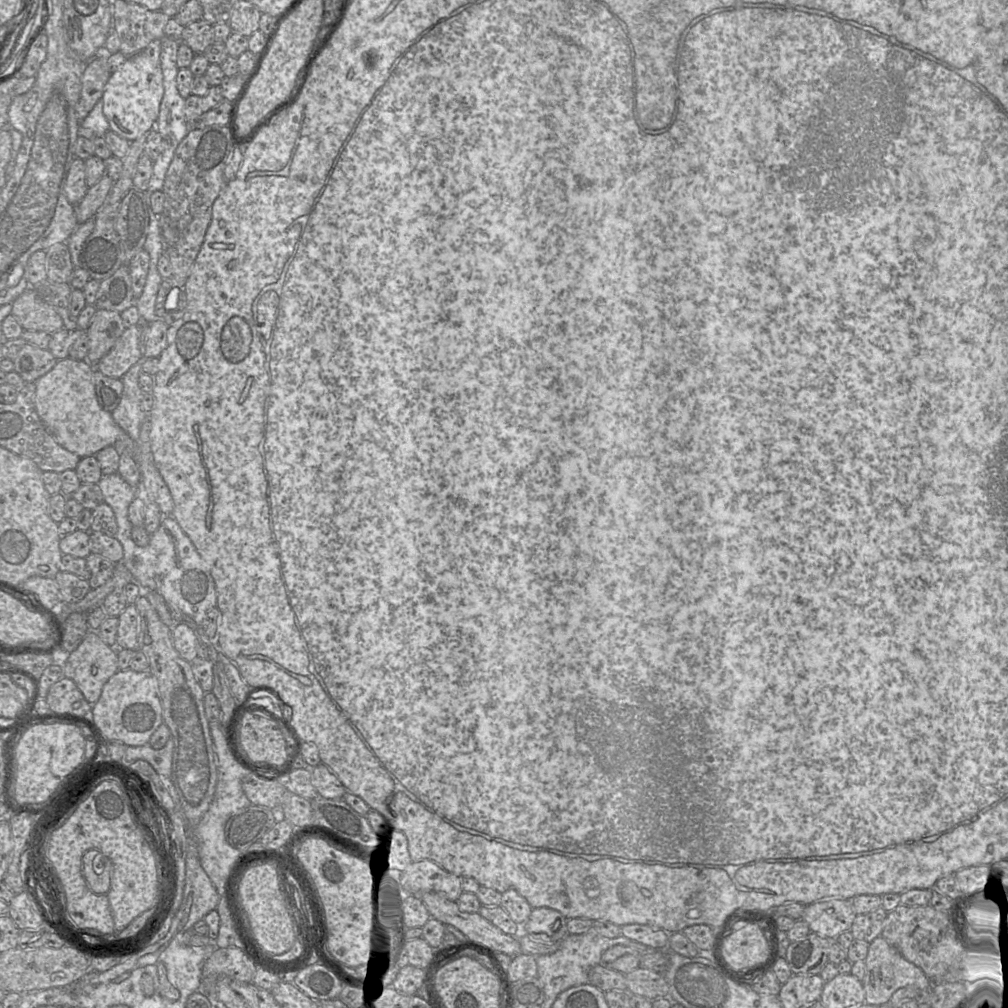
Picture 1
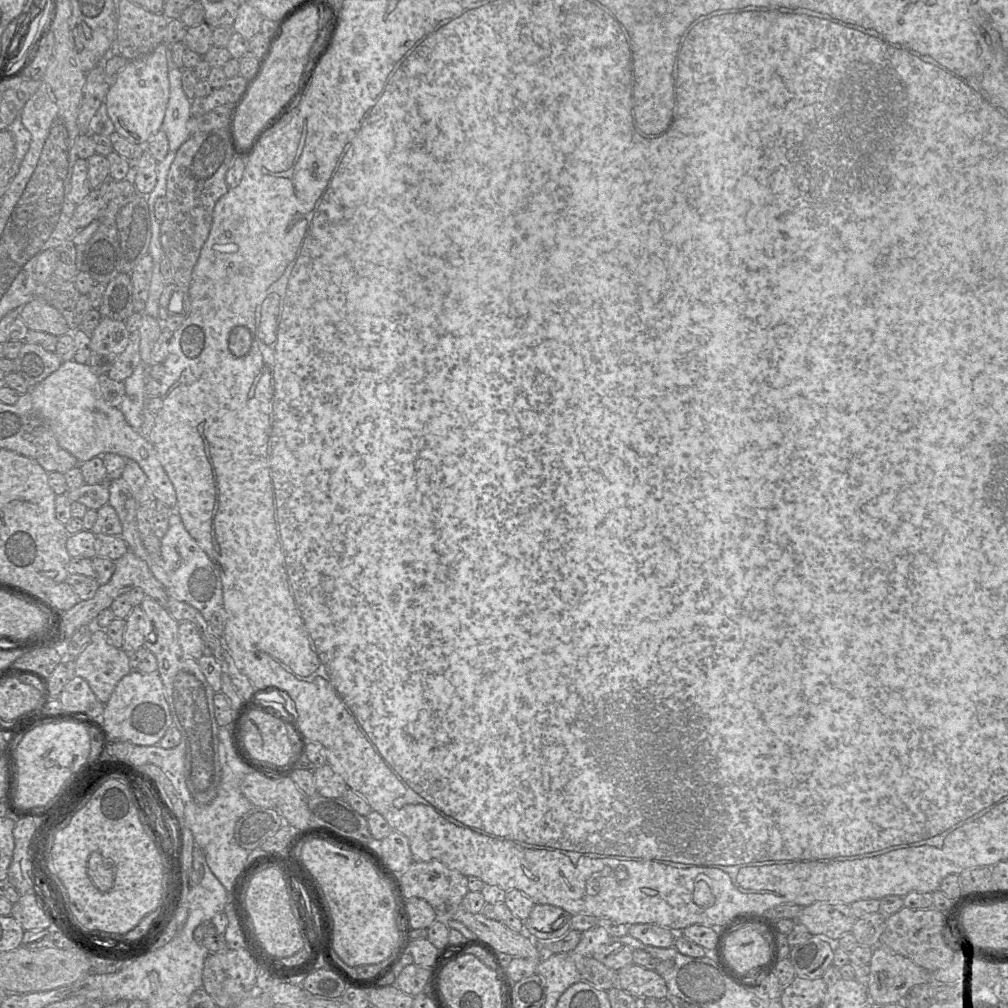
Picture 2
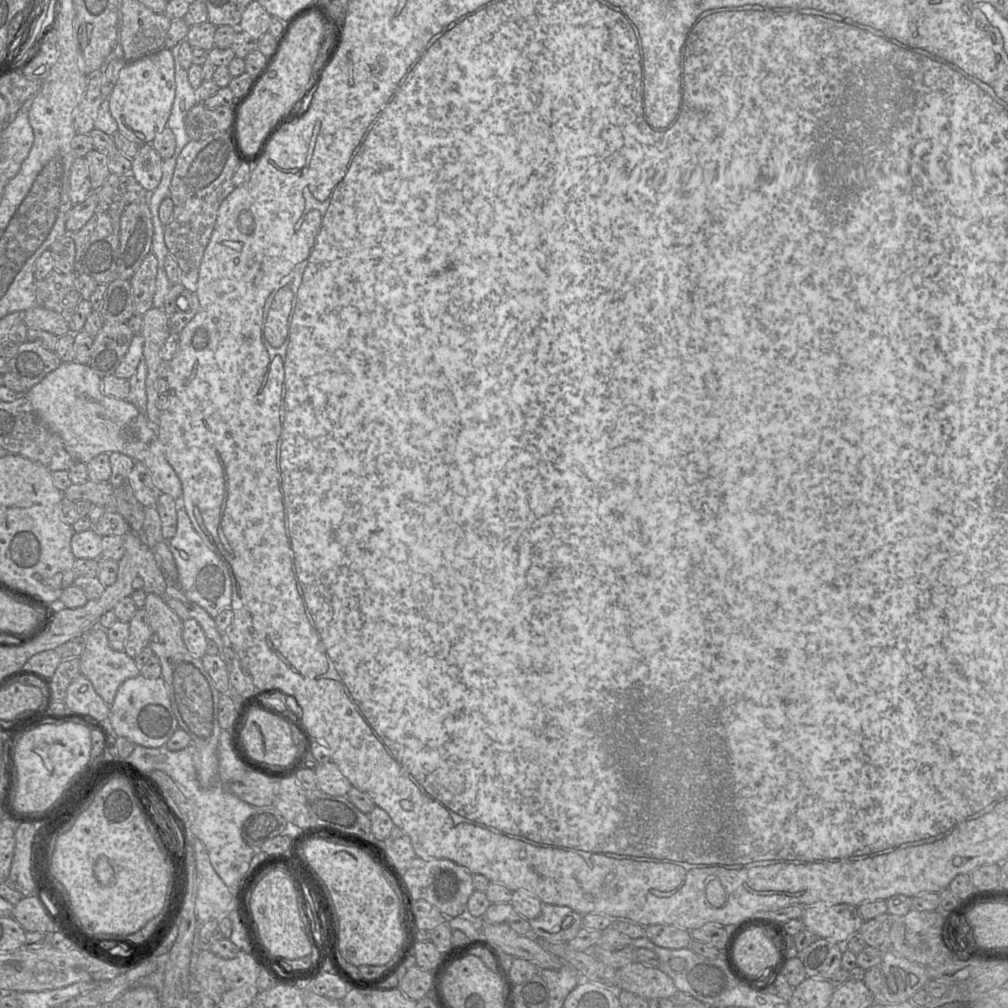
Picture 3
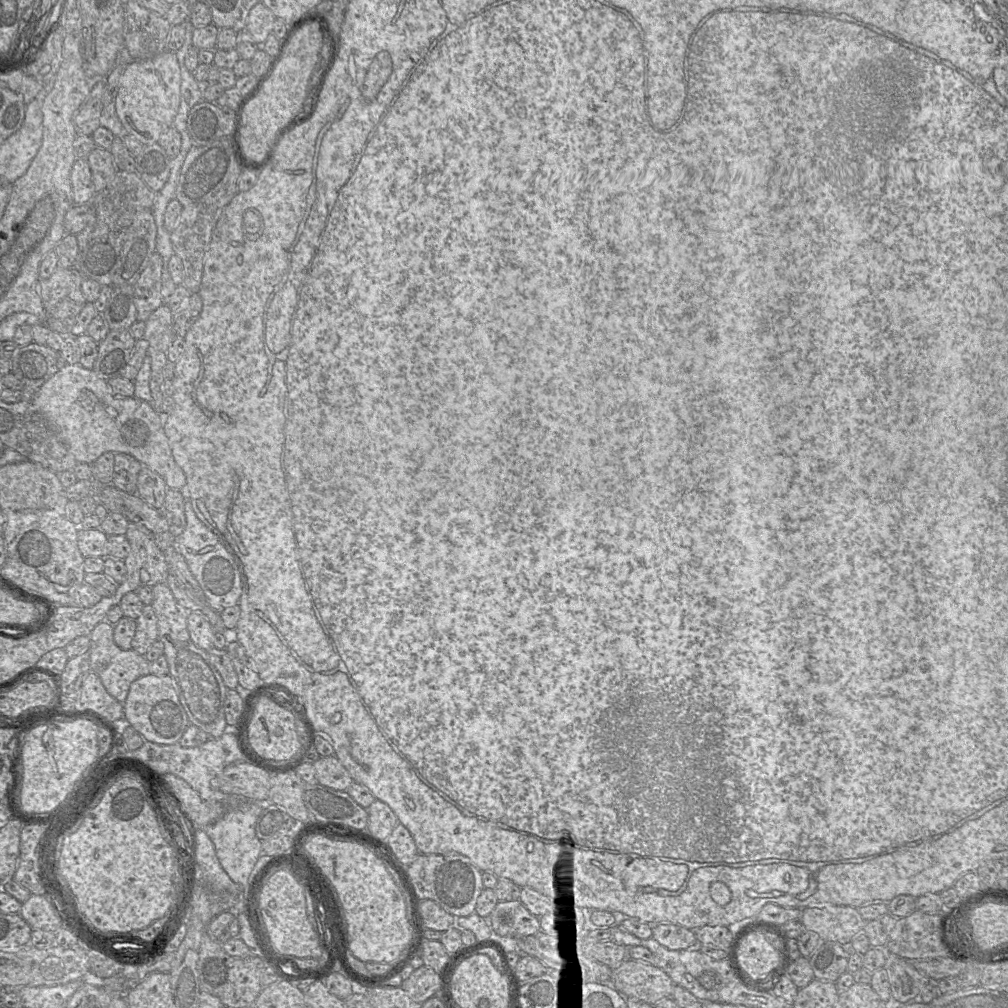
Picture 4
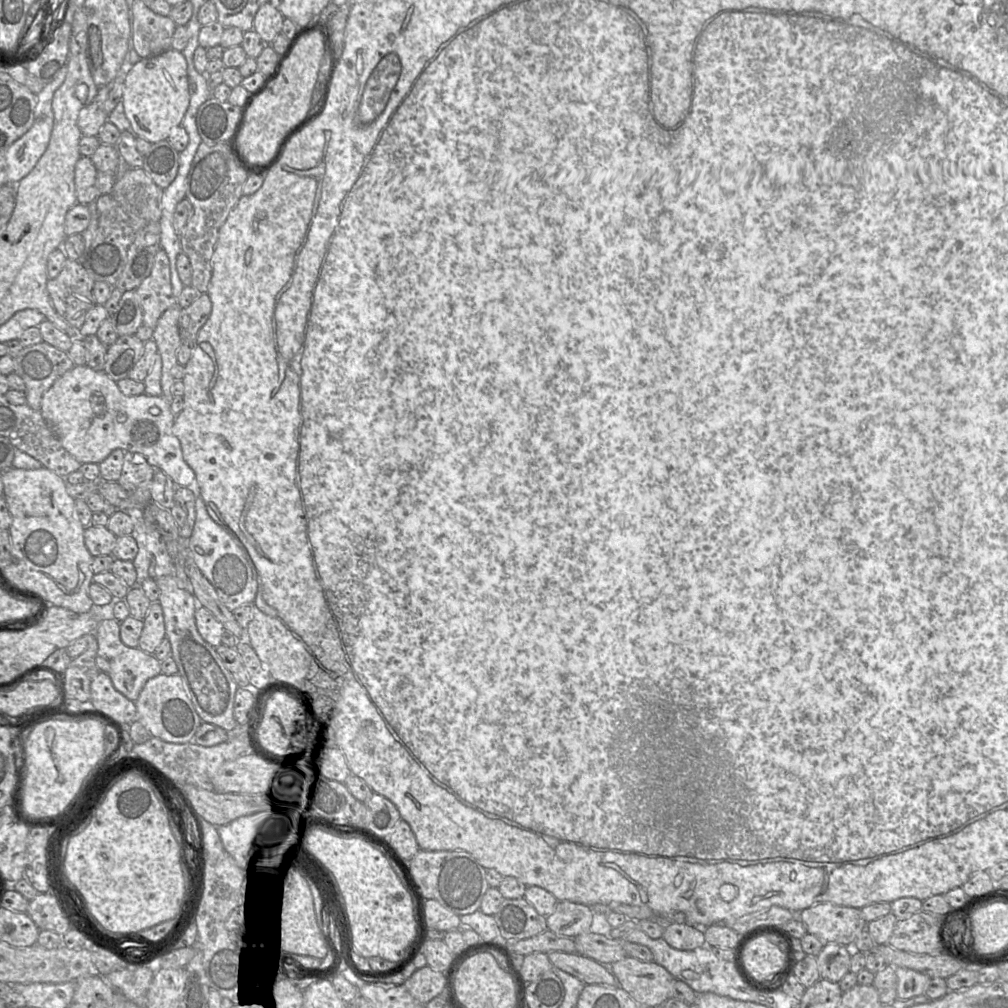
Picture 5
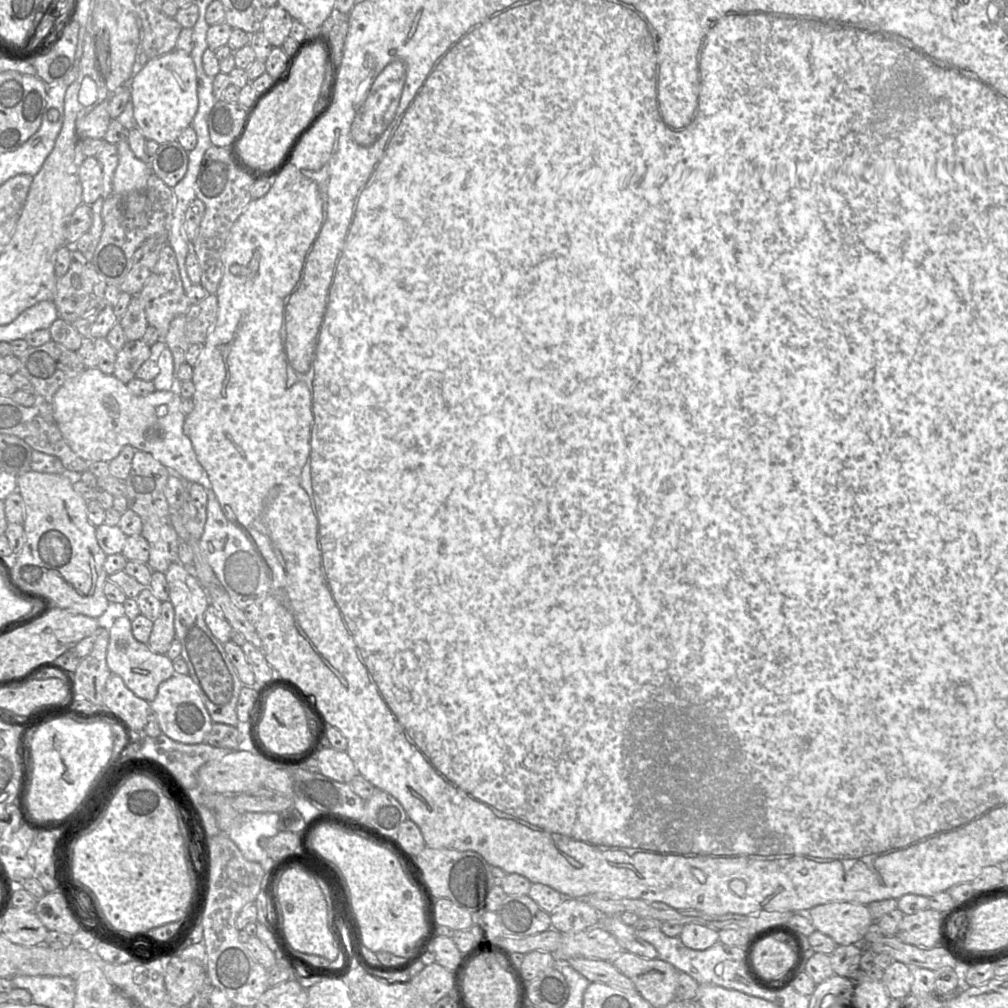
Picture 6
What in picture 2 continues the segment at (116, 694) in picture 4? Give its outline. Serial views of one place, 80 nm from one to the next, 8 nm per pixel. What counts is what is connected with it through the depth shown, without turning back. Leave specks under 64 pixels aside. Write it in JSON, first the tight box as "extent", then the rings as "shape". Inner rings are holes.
{"extent":[74,628,132,704],"shape":[[[94,628],[90,641],[74,660],[75,675],[89,684],[103,704],[107,703],[117,683],[132,671],[128,654],[110,645],[105,629],[101,628]]]}

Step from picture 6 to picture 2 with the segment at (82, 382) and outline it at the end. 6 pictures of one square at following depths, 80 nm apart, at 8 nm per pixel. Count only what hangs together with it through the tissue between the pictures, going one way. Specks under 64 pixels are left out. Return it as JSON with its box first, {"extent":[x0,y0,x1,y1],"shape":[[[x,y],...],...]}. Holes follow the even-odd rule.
{"extent":[30,360,177,510],"shape":[[[74,360],[62,362],[60,367],[44,380],[30,388],[31,400],[34,408],[45,420],[59,445],[71,453],[79,463],[107,453],[116,453],[128,460],[138,463],[144,471],[154,499],[175,510],[177,502],[174,486],[164,470],[156,449],[149,439],[141,435],[139,430],[131,427],[118,407],[110,406],[102,397],[98,375],[88,364],[81,364]]]}

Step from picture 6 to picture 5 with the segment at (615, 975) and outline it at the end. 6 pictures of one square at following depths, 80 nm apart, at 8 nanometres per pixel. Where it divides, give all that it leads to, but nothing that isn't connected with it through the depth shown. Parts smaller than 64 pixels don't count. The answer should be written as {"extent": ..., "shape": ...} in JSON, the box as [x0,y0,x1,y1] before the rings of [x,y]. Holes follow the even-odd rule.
{"extent":[546,952,617,986],"shape":[[[550,952],[546,954],[553,967],[578,978],[585,985],[617,986],[616,978],[609,966],[577,953]]]}

